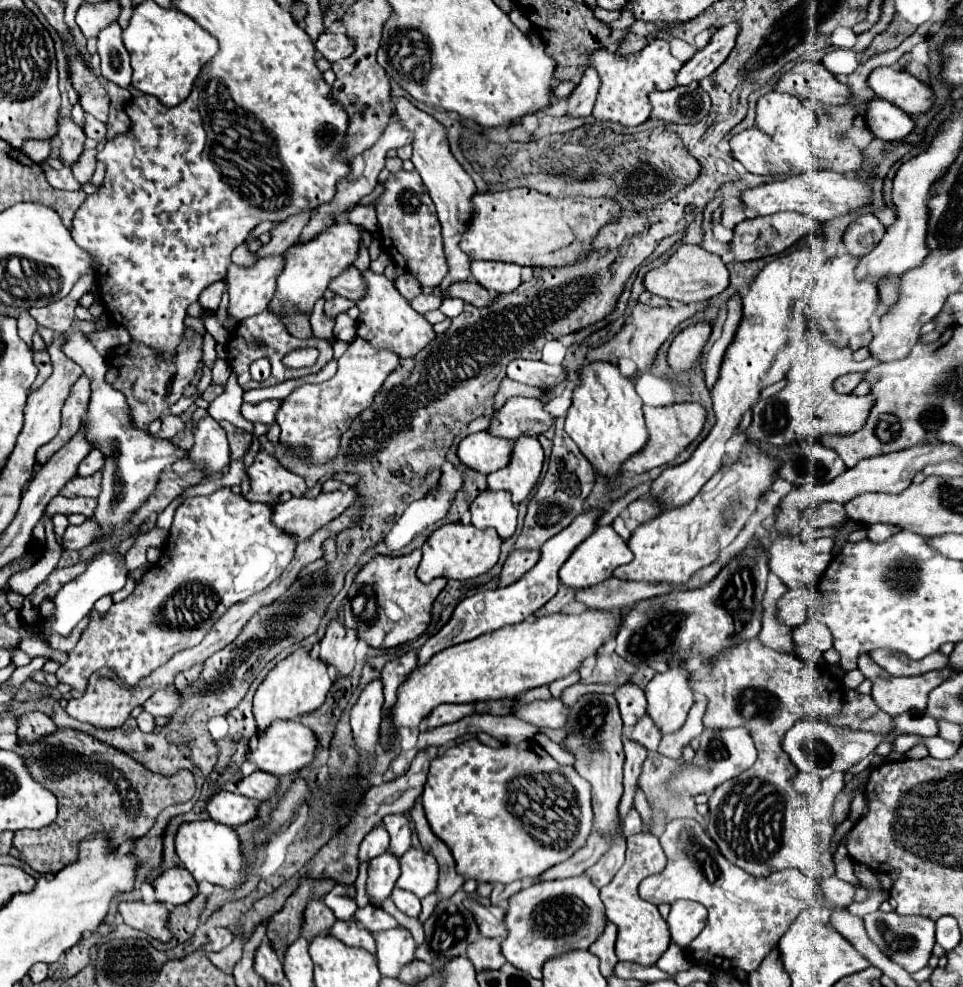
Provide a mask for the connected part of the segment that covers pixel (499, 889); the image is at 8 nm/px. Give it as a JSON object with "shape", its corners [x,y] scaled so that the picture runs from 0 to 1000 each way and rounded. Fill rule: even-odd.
{"shape":[[[534,893],[534,895],[530,895],[530,897],[517,895],[517,897],[513,897],[513,903],[511,903],[511,907],[509,907],[509,915],[511,915],[511,917],[519,917],[519,915],[528,913],[532,907],[536,907],[540,901],[542,901],[542,895],[540,895],[540,893]]]}

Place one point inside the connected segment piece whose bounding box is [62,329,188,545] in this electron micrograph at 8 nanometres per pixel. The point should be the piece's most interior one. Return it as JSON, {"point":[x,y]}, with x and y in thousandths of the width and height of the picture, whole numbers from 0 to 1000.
{"point":[139,466]}

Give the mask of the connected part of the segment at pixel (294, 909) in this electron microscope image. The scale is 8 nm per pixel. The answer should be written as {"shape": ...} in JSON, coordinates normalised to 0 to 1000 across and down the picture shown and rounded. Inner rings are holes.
{"shape":[[[332,891],[330,895],[314,895],[309,903],[297,913],[297,919],[285,927],[278,935],[278,953],[285,959],[285,964],[295,970],[297,959],[301,959],[312,949],[312,937],[314,937],[314,925],[322,911],[334,911],[347,897],[339,891]]]}

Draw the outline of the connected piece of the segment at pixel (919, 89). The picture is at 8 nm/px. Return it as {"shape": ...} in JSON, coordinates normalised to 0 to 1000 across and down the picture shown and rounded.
{"shape":[[[926,68],[908,72],[908,76],[903,76],[903,88],[912,98],[924,102],[943,117],[964,114],[970,106],[970,94],[962,84]]]}

